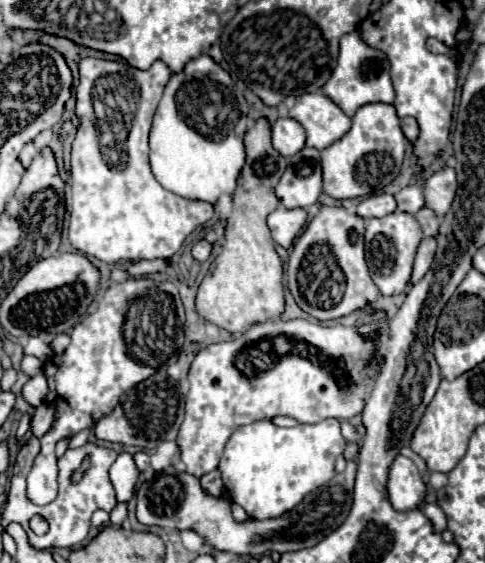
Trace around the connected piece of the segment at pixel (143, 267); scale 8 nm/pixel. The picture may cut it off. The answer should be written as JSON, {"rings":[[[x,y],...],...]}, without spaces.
{"rings":[[[141,260],[129,268],[131,276],[147,276],[167,268],[167,260]]]}

